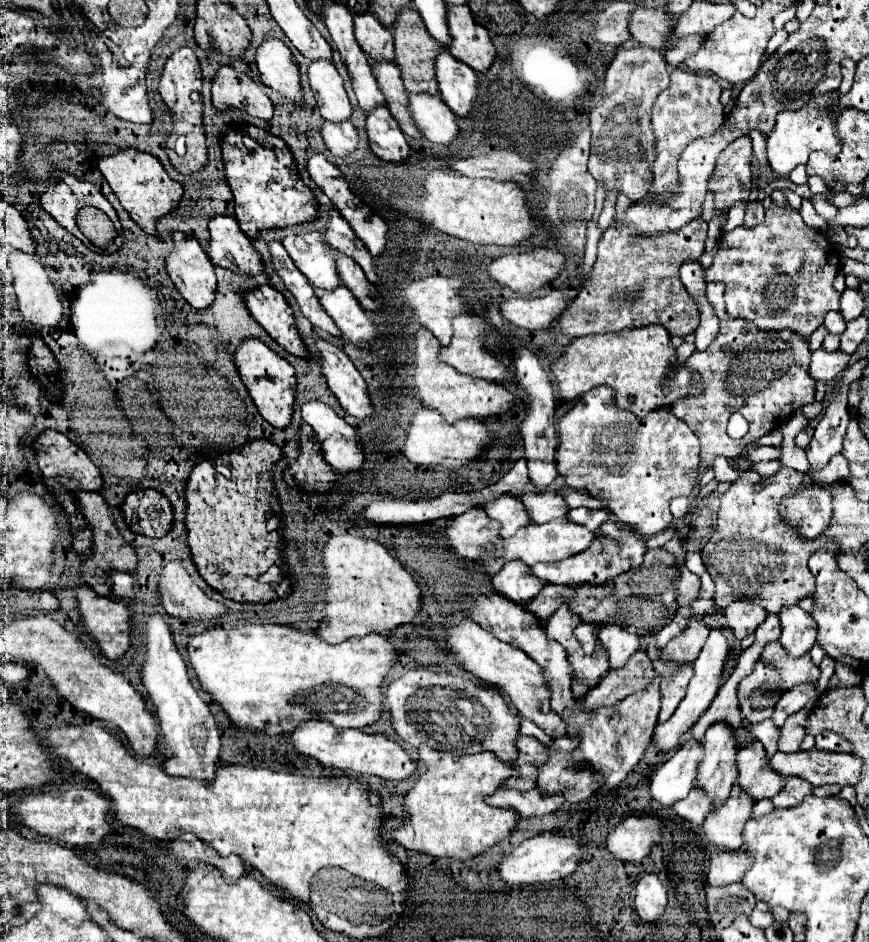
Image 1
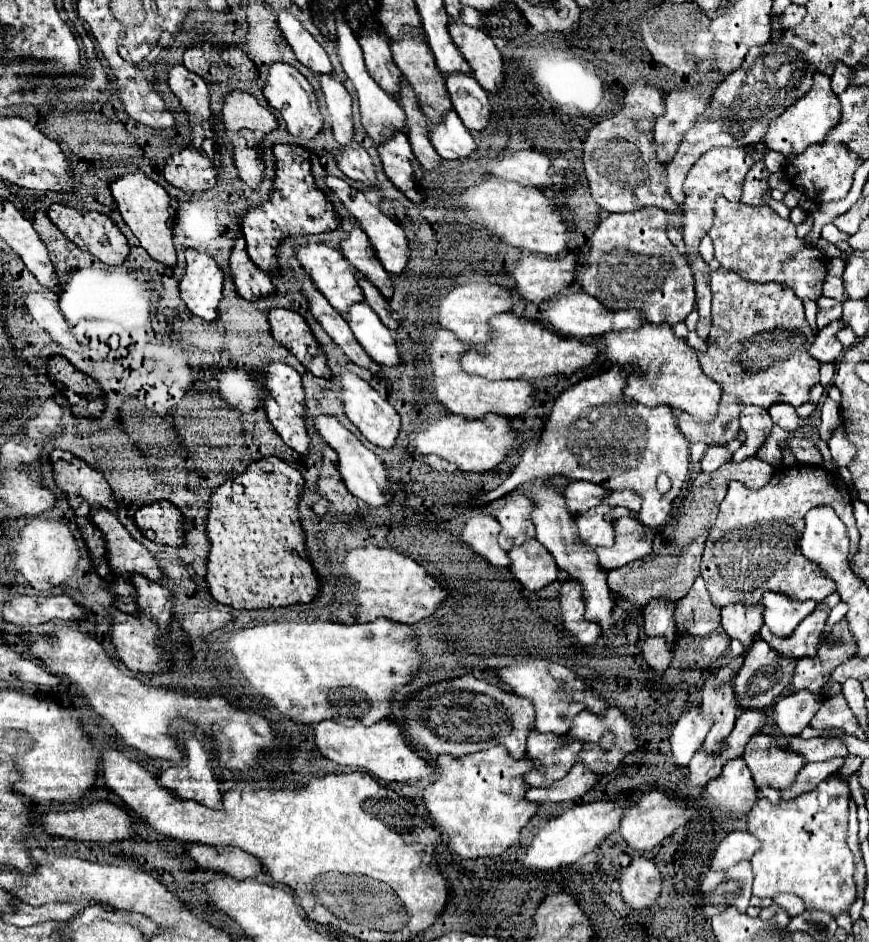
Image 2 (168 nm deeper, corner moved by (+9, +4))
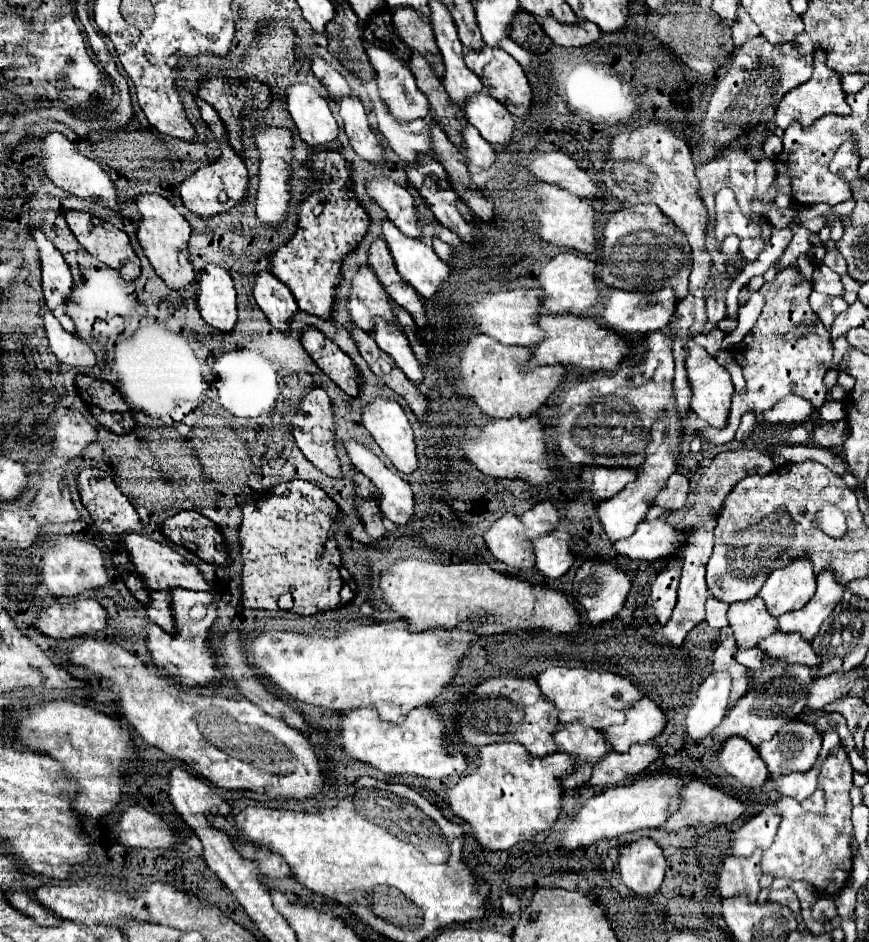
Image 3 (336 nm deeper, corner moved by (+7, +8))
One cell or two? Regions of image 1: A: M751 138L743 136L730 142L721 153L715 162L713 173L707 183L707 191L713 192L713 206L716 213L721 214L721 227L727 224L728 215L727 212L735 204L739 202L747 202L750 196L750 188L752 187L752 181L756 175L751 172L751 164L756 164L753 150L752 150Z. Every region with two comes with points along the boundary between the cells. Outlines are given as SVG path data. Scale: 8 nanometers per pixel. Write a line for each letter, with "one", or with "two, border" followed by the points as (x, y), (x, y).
A: one

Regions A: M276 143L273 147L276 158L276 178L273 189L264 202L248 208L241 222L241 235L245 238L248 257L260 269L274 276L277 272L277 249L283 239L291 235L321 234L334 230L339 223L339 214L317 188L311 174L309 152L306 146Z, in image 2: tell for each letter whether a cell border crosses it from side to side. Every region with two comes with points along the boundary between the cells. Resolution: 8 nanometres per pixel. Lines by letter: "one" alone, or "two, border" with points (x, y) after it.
A: one

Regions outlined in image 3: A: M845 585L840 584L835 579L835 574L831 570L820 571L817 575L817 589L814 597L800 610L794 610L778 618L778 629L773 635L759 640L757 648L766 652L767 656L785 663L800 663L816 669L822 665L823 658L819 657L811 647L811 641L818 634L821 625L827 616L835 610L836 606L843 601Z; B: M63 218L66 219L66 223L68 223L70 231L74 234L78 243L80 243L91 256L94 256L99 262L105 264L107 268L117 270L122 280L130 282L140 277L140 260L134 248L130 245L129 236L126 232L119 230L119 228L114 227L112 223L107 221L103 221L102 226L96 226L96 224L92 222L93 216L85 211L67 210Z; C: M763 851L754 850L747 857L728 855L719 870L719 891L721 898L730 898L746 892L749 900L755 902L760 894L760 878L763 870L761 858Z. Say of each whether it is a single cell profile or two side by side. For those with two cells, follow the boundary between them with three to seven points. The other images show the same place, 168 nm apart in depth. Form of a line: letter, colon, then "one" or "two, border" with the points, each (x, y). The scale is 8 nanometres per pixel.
A: two, border (777, 632), (796, 631), (804, 639), (810, 641)
B: one
C: one

